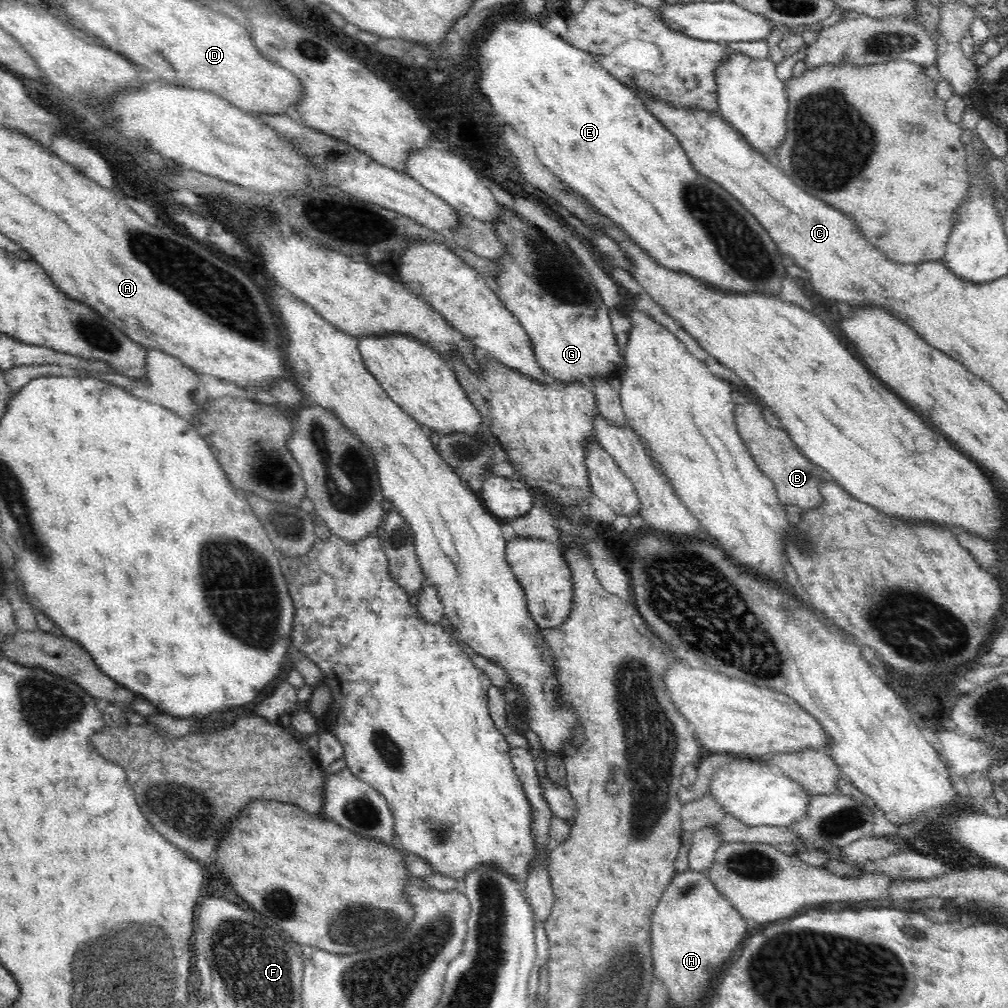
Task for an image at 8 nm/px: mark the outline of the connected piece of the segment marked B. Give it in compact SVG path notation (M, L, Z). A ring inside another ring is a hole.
M751 398L748 403L735 404L735 425L758 468L774 483L783 505L791 504L805 510L822 504L821 482L836 483L832 475L806 458L784 429L770 427L762 415L760 403Z

